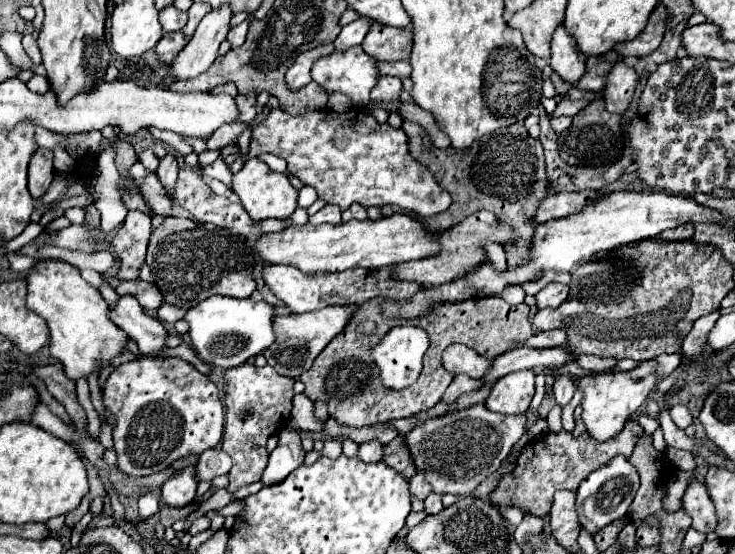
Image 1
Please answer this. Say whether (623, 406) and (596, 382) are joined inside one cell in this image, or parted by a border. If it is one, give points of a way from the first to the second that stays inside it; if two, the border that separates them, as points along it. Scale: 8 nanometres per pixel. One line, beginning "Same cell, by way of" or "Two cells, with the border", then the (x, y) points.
Same cell, by way of (613, 392)

